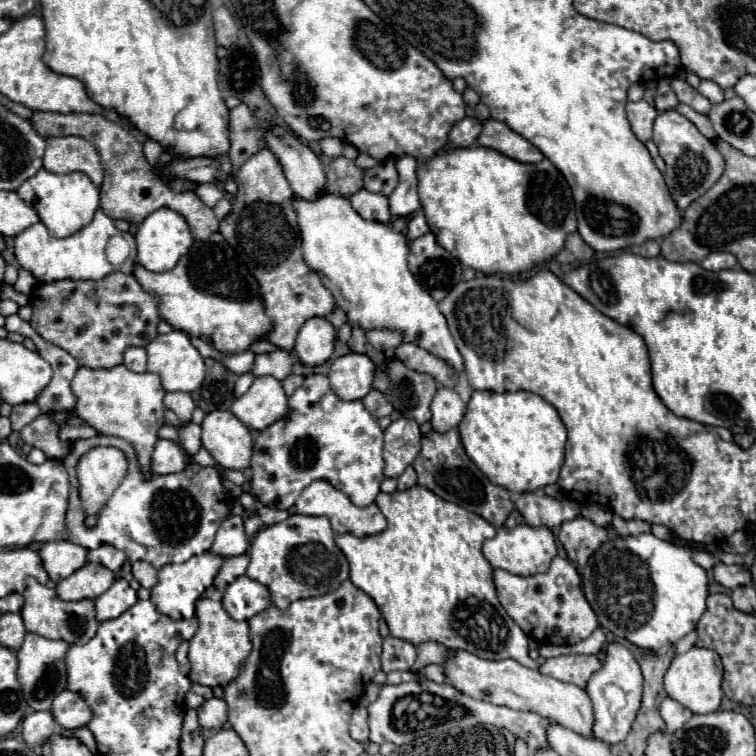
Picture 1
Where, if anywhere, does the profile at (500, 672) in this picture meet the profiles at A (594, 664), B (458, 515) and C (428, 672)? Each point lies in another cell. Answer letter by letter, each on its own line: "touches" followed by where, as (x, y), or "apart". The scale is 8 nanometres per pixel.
A: touches (560, 680)
B: touches (486, 658)
C: touches (443, 673)

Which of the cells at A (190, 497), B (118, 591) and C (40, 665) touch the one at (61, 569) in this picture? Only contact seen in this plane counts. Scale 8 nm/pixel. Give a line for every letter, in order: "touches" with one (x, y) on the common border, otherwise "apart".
A: touches (76, 544)
B: apart
C: apart

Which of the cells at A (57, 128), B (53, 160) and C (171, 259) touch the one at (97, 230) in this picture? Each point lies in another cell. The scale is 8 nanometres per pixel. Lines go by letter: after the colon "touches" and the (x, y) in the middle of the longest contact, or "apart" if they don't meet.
A: touches (106, 214)
B: apart
C: touches (135, 248)

